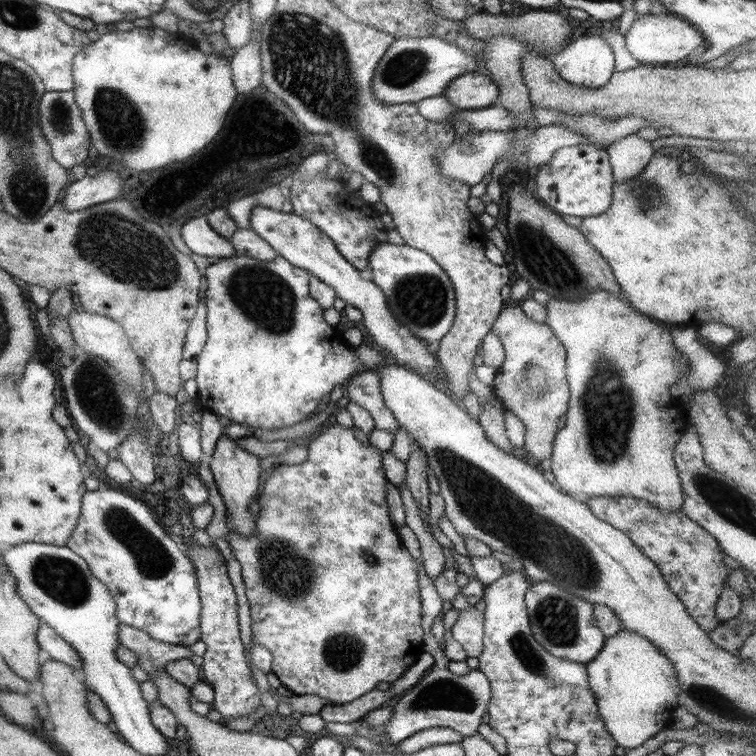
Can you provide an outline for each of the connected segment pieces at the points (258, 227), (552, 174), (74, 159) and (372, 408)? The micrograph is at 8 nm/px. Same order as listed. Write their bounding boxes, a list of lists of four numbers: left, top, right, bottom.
[[249,206,439,382],[535,142,613,216],[38,90,90,168],[347,370,398,435]]

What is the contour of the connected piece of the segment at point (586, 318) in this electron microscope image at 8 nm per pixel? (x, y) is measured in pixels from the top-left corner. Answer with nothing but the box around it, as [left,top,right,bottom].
[545,291,689,514]

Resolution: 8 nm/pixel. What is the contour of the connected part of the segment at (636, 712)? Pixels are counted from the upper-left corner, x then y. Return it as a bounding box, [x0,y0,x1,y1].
[585,630,679,750]

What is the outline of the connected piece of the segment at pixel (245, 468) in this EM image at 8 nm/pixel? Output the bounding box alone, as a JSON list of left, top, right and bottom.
[208,434,260,536]

